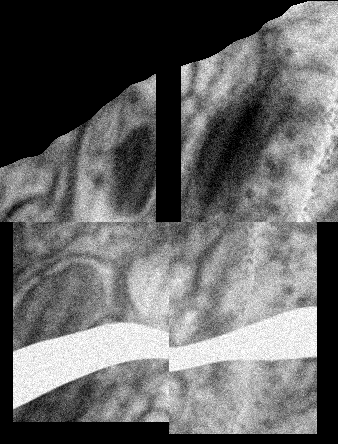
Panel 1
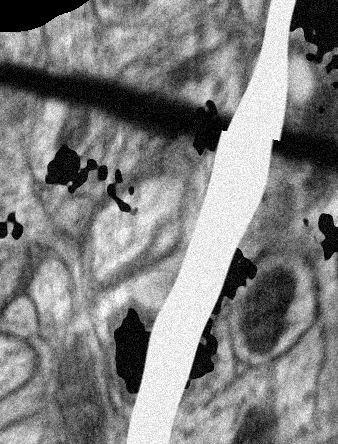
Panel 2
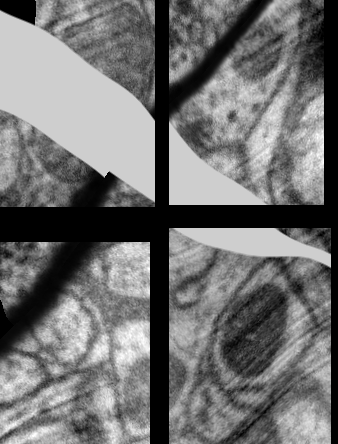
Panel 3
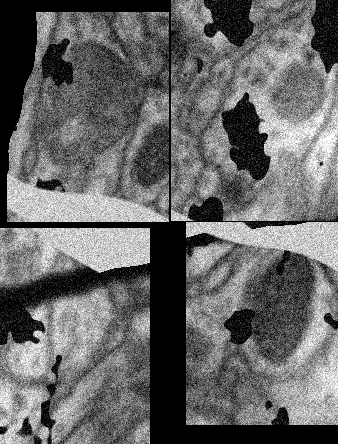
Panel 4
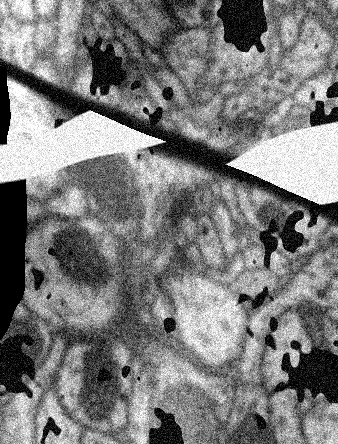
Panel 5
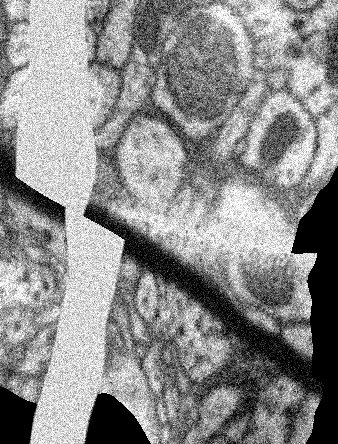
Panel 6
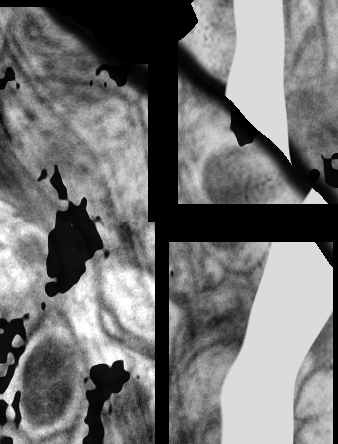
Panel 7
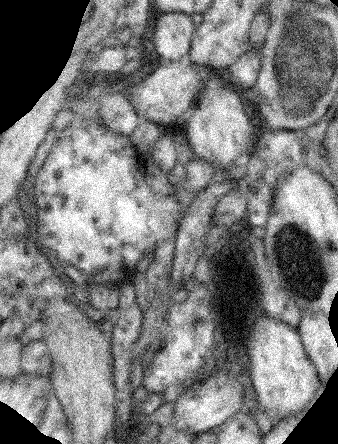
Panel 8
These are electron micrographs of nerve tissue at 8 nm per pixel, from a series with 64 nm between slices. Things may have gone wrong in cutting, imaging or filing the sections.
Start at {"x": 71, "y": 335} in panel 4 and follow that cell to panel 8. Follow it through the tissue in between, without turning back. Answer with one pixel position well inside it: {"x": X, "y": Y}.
{"x": 164, "y": 95}

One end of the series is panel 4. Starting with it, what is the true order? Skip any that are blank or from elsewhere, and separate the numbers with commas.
4, 3, 7, 2, 5, 6, 1, 8

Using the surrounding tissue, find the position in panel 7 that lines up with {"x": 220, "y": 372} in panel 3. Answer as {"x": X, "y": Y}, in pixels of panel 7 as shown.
{"x": 80, "y": 406}

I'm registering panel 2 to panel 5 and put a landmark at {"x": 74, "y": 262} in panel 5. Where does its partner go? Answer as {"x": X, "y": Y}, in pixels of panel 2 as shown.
{"x": 327, "y": 187}

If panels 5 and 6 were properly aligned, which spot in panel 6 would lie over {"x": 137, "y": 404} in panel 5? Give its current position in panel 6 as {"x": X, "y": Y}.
{"x": 248, "y": 111}

